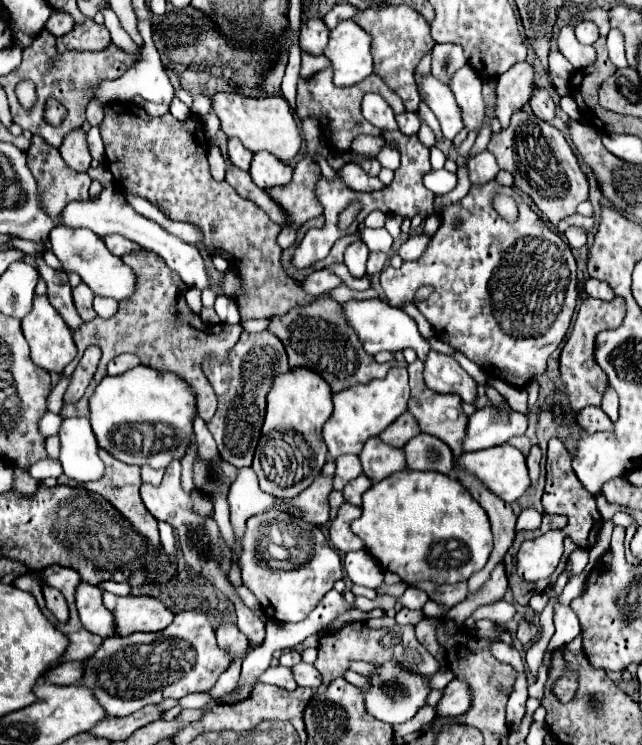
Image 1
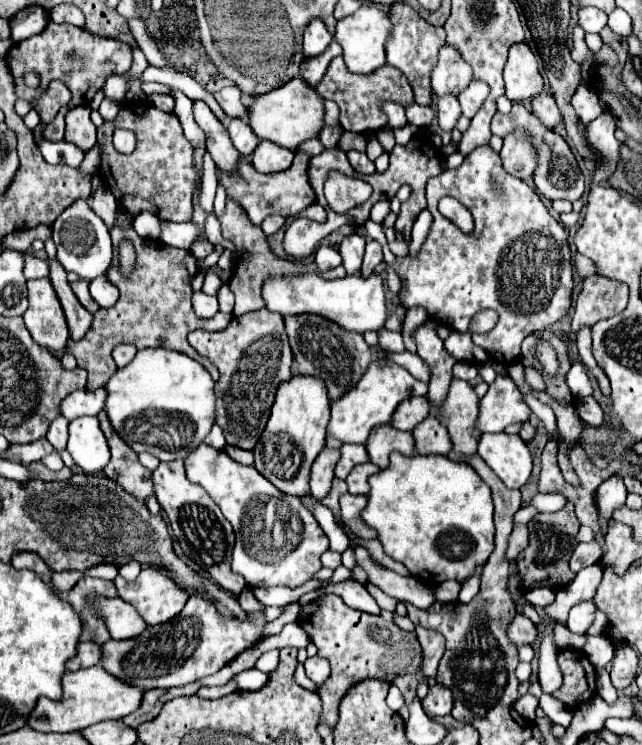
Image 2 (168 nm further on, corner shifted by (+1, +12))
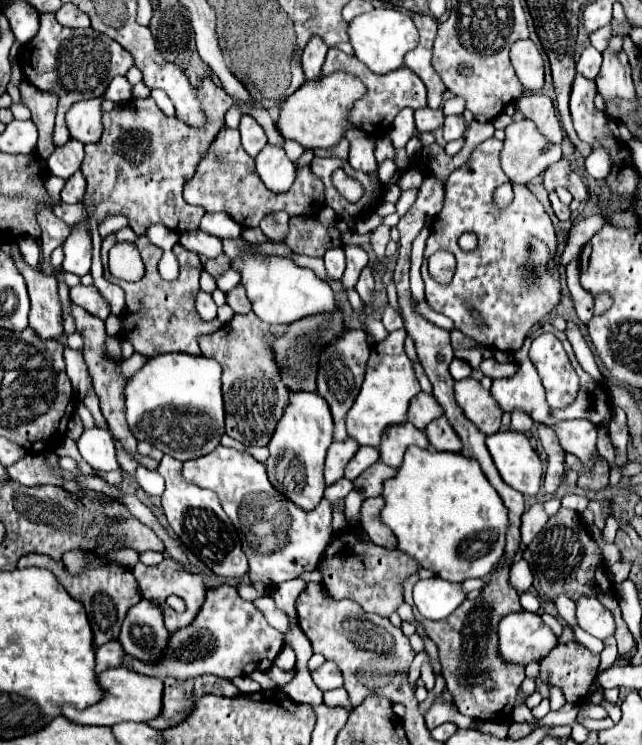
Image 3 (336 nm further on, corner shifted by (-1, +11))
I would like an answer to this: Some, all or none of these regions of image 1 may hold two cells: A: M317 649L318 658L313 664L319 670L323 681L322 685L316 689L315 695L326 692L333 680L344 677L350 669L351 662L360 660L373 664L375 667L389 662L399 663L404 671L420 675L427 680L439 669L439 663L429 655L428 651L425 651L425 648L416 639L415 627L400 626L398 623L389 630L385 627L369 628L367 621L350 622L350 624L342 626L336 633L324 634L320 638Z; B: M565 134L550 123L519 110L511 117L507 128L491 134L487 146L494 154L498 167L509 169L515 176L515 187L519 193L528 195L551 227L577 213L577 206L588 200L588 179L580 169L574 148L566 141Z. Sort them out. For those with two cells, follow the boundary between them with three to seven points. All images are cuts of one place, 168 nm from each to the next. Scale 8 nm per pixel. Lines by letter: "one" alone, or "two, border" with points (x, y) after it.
A: one
B: one

